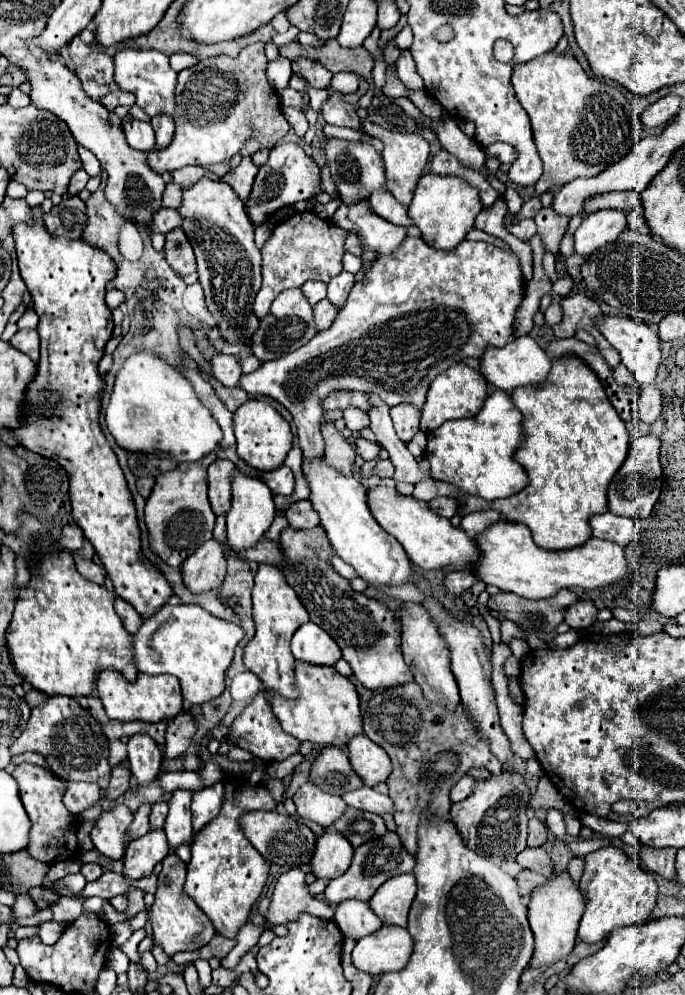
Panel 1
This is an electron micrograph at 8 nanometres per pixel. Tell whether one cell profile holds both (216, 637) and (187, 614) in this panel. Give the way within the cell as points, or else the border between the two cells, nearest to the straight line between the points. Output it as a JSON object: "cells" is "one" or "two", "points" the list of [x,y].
{"cells":"one","points":[[201,624]]}

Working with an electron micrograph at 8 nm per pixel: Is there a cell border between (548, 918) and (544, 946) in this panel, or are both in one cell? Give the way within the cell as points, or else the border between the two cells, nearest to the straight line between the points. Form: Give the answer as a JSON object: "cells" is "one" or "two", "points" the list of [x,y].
{"cells":"one","points":[[552,932]]}

